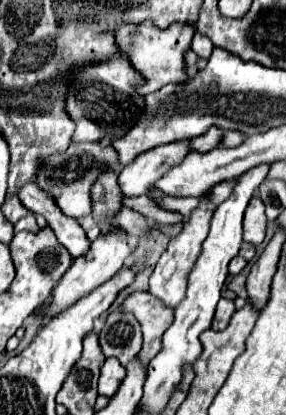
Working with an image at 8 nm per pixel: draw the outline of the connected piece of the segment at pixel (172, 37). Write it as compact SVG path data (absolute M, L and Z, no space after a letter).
M144 21L140 25L134 23L124 23L114 31L116 47L118 51L130 61L130 65L142 75L146 83L136 87L138 95L148 95L164 87L166 83L184 83L186 73L184 73L184 51L190 49L194 29L188 25L172 25L168 31L162 31L154 27L152 21Z

